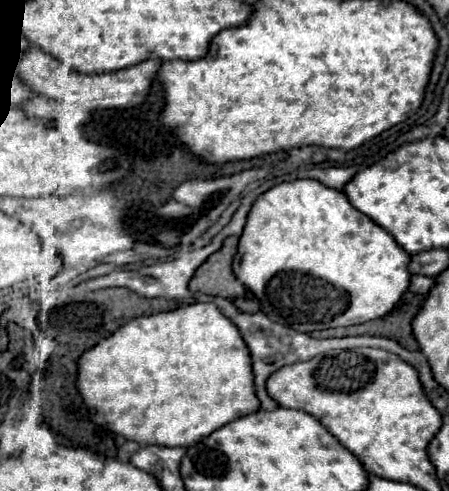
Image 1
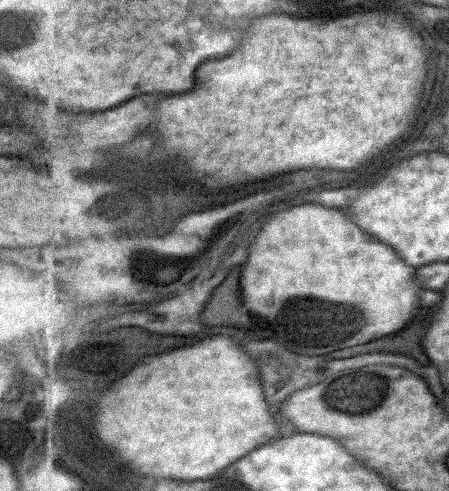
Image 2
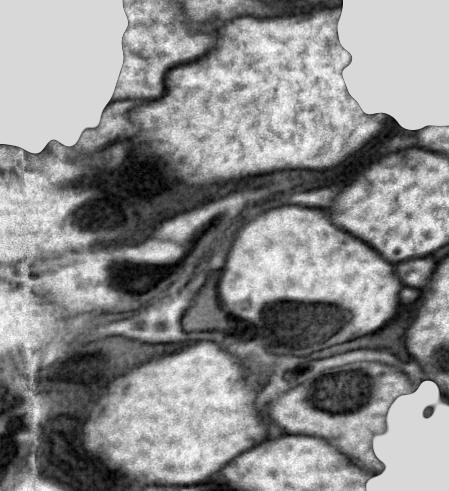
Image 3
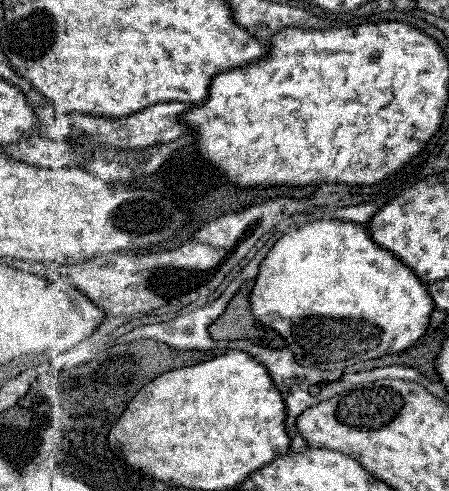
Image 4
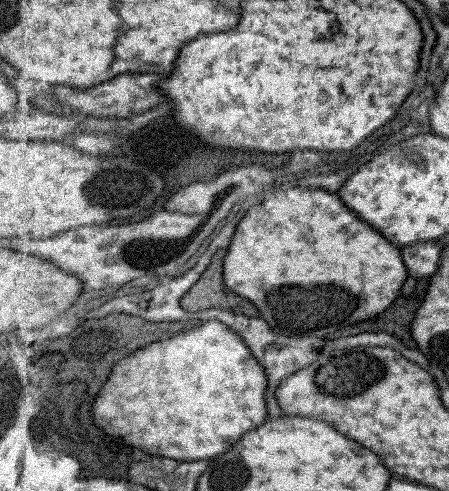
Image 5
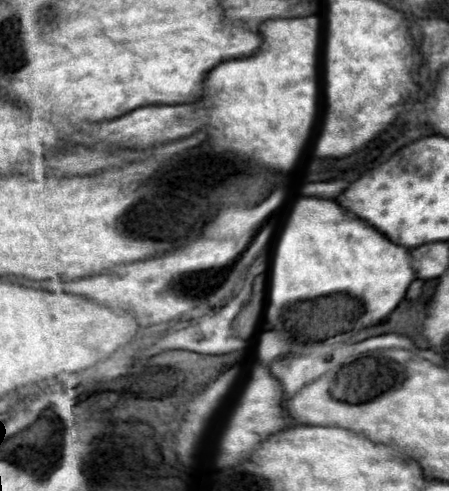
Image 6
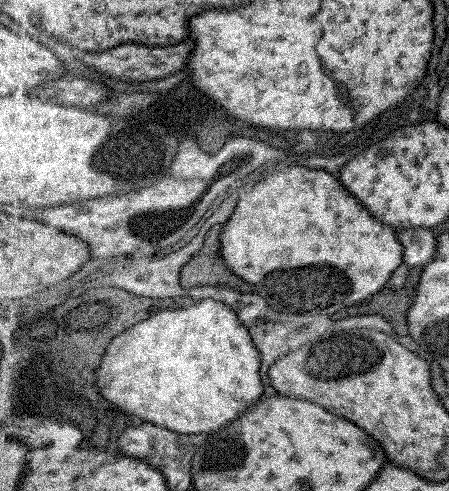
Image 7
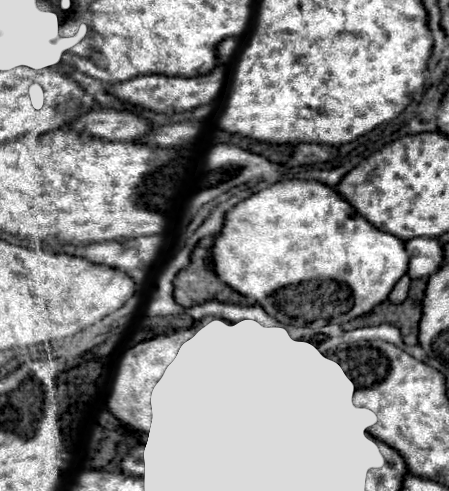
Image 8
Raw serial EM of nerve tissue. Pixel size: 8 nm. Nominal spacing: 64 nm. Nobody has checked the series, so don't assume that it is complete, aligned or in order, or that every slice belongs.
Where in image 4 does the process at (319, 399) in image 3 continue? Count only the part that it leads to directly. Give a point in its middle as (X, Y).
(400, 433)

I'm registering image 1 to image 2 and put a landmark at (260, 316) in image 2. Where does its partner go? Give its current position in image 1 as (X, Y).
(256, 287)

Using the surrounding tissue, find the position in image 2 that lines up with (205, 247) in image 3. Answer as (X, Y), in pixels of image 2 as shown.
(231, 241)

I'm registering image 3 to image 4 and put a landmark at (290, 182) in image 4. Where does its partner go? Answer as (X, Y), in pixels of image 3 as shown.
(254, 170)

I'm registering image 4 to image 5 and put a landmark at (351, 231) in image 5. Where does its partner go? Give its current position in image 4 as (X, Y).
(383, 264)

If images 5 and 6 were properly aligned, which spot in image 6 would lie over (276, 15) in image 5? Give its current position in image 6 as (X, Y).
(295, 37)

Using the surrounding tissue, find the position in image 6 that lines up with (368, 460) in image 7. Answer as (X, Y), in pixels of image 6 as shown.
(417, 478)

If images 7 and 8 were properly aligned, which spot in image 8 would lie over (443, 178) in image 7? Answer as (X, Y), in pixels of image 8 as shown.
(442, 187)

